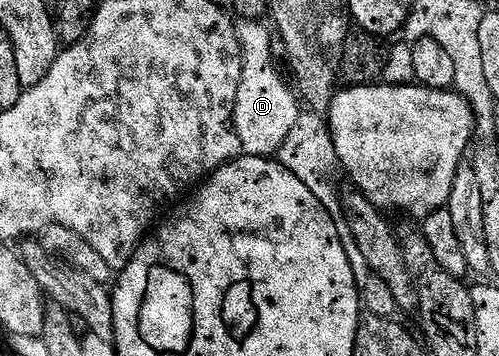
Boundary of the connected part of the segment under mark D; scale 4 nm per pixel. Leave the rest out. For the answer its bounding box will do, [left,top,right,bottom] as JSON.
[234,18,300,157]

